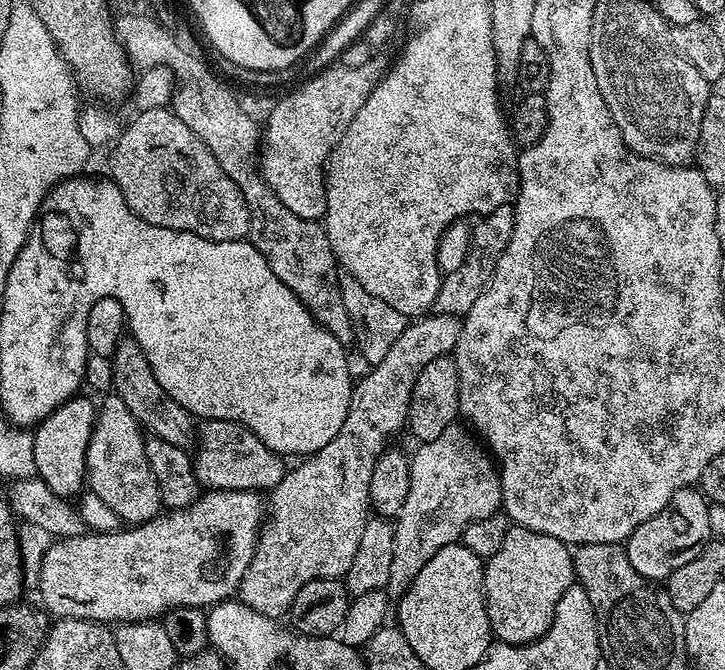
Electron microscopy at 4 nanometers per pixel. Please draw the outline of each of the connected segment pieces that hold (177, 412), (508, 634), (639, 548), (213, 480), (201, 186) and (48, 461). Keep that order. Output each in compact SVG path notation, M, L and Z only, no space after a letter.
M131 334L125 335L116 347L115 356L111 357L112 378L110 381L115 395L122 398L122 402L126 402L126 406L130 410L130 414L134 414L137 424L141 429L147 430L157 440L165 440L174 446L187 449L188 439L192 435L197 435L198 424L194 421L193 413L178 403L173 396L169 396L165 392L160 380L156 377L156 369L153 361L144 353L145 345L141 341L135 340Z
M523 526L509 527L506 534L506 542L502 542L502 550L498 550L498 554L494 554L484 564L484 605L488 607L488 626L491 635L495 637L497 641L505 644L531 644L533 641L540 639L540 637L548 633L548 627L552 625L552 619L556 613L556 607L558 602L562 598L562 594L566 594L566 590L573 587L574 573L572 570L572 552L569 545L564 541L548 536L545 532L535 532L533 528L526 528Z
M692 486L679 488L657 516L652 516L646 522L642 522L628 535L626 551L630 558L630 566L634 566L634 570L638 570L638 574L642 574L645 580L667 581L668 575L677 566L677 561L672 560L672 555L675 552L684 552L695 544L703 545L709 539L709 507L709 501L703 491Z
M210 420L203 425L204 441L200 449L194 452L196 476L205 489L212 488L216 492L250 492L253 490L271 490L278 482L282 482L286 471L285 457L278 452L271 452L259 438L249 430L231 420Z
M171 107L154 108L136 112L137 116L119 133L112 152L112 173L110 179L118 186L126 206L138 218L159 228L169 228L175 232L191 232L204 240L230 242L244 240L249 235L251 214L243 200L242 190L222 170L218 158L204 144L202 138L194 134Z
M75 396L58 407L46 419L41 420L33 431L34 456L37 475L50 486L58 496L75 497L86 480L85 454L95 427L96 408L91 402Z

